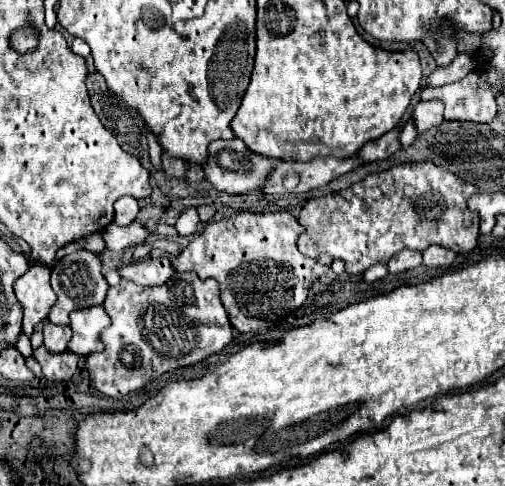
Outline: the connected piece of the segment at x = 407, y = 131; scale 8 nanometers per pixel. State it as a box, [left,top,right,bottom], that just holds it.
[399,118,417,148]

